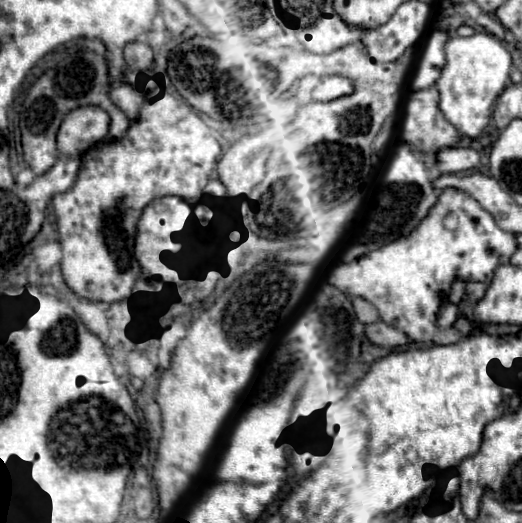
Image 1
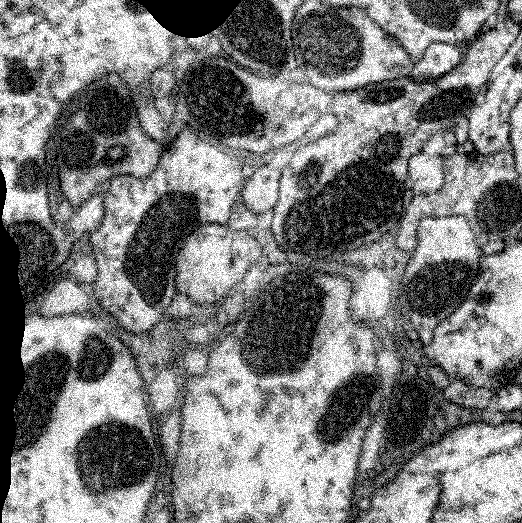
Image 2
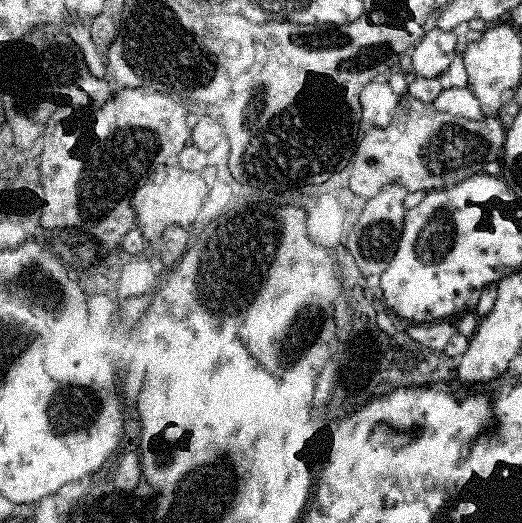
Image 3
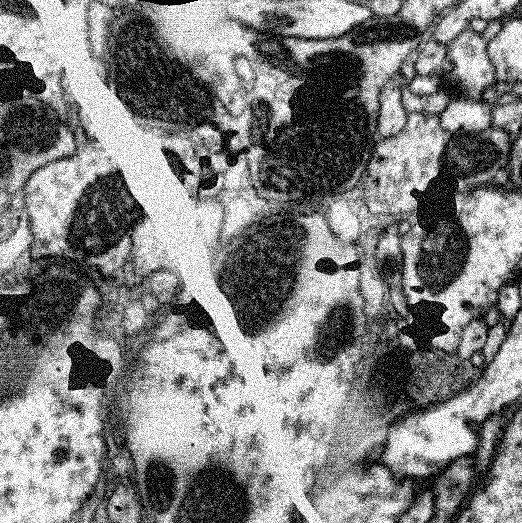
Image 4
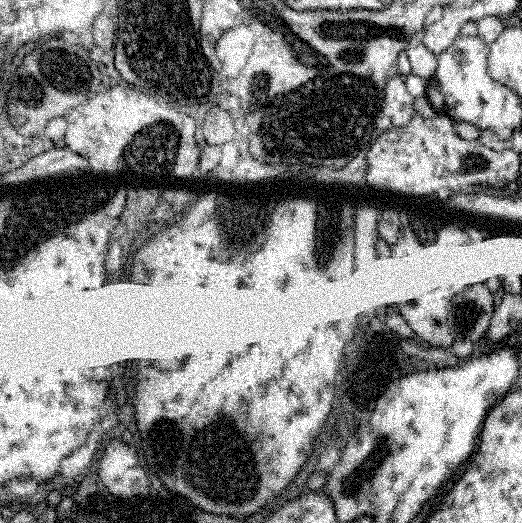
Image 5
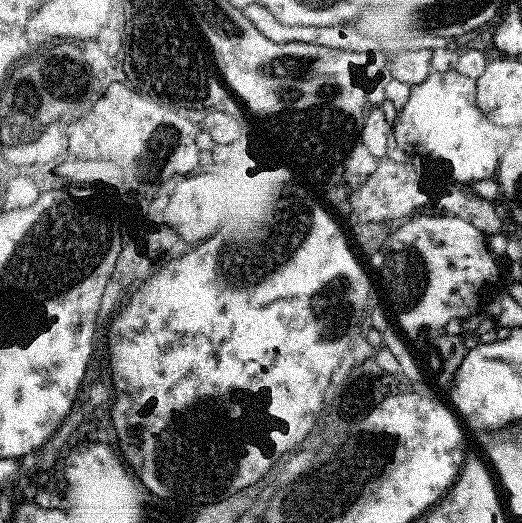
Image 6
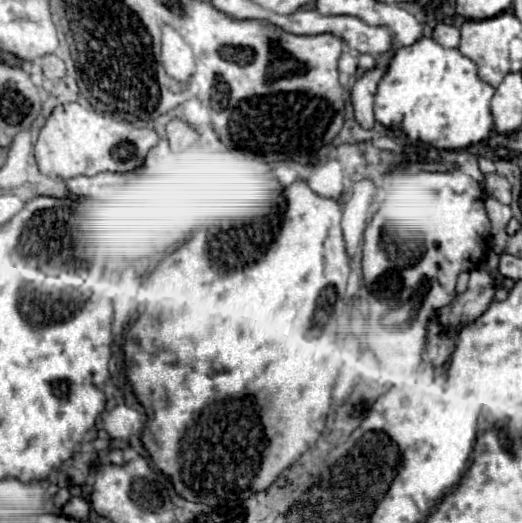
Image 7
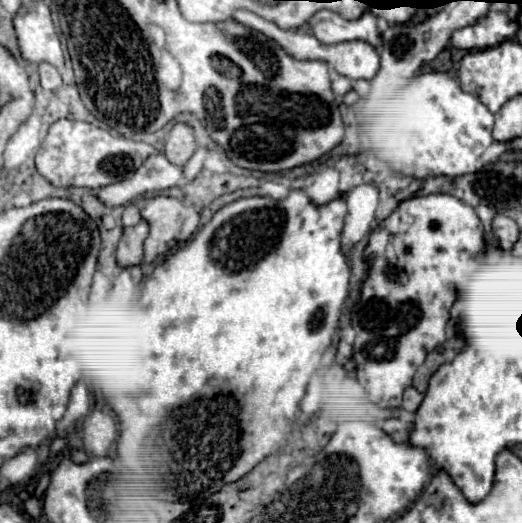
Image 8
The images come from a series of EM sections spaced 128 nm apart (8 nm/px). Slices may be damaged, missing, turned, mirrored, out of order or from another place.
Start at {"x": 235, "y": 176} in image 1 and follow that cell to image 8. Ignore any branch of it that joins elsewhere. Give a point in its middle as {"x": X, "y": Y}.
{"x": 182, "y": 142}

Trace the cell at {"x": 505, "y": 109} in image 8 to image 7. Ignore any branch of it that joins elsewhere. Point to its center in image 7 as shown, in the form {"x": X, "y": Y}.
{"x": 510, "y": 100}

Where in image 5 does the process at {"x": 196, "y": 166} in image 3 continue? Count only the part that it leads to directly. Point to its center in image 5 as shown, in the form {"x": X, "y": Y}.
{"x": 211, "y": 158}

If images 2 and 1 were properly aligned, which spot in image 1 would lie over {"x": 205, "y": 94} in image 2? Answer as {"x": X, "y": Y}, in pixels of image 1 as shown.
{"x": 179, "y": 63}

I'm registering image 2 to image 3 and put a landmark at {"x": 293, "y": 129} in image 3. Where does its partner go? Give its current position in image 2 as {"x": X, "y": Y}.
{"x": 347, "y": 182}

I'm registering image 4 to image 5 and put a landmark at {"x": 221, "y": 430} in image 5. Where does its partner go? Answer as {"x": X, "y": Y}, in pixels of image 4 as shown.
{"x": 216, "y": 456}

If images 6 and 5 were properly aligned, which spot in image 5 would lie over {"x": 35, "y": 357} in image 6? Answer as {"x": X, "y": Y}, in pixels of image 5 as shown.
{"x": 55, "y": 285}

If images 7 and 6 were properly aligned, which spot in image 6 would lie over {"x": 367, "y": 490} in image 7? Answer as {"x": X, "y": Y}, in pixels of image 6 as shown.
{"x": 354, "y": 486}

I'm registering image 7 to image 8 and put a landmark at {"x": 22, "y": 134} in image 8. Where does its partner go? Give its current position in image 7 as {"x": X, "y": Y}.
{"x": 25, "y": 123}

